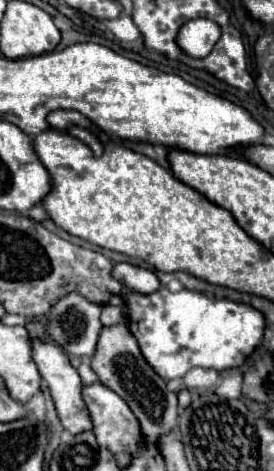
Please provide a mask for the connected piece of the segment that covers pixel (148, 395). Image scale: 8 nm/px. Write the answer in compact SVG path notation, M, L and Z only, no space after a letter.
M124 322L104 326L96 344L96 352L90 358L90 368L98 374L100 384L108 386L124 402L128 402L130 410L140 420L140 426L144 430L146 442L152 442L160 446L160 438L174 432L178 426L178 400L176 394L166 388L166 382L148 366L144 356L140 354L140 348L136 344L136 338L128 330Z

